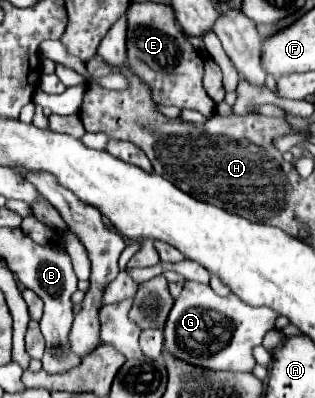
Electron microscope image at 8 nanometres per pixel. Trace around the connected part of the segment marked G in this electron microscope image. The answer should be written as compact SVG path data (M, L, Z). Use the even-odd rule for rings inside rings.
M186 282L170 310L164 328L164 346L170 354L190 364L212 370L250 372L256 364L252 348L262 344L264 334L274 328L276 316L278 314L270 308L254 308L250 304L244 304L236 294L222 298L214 294L206 284Z

